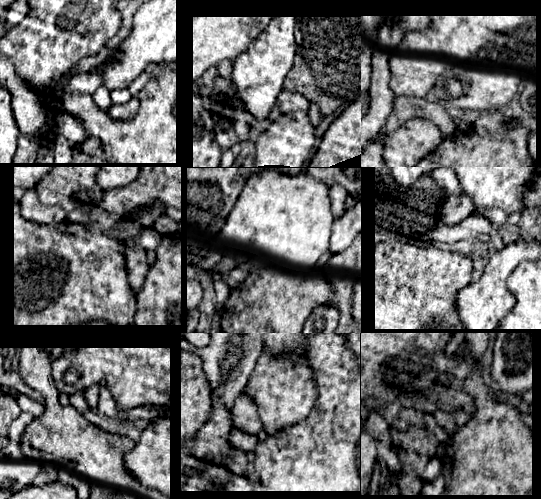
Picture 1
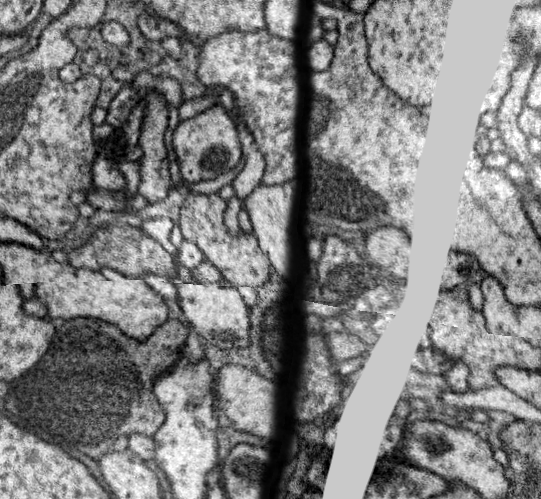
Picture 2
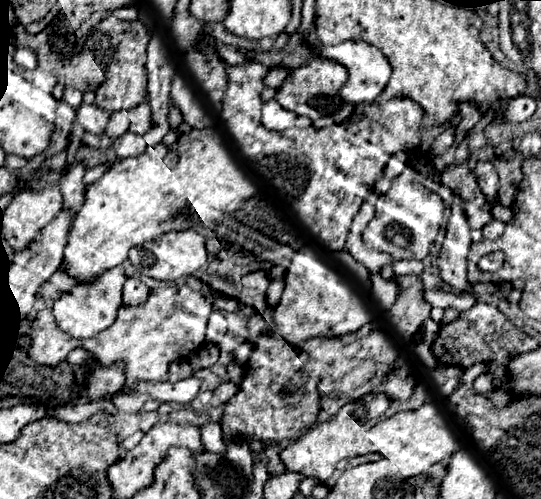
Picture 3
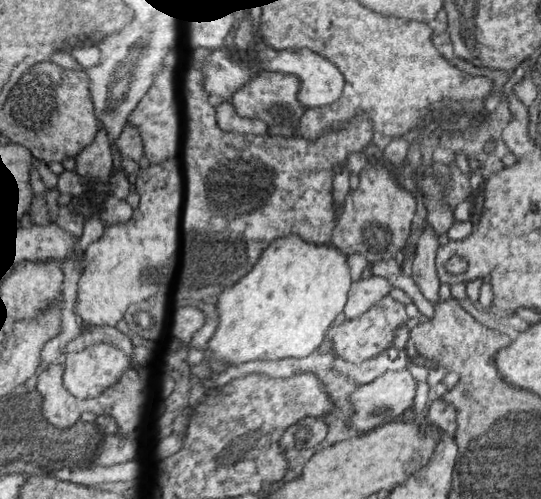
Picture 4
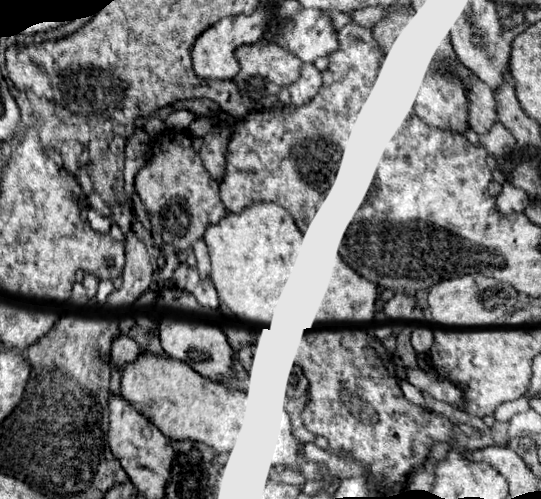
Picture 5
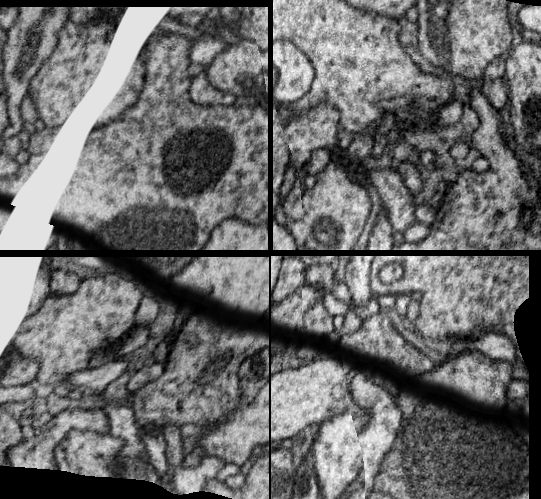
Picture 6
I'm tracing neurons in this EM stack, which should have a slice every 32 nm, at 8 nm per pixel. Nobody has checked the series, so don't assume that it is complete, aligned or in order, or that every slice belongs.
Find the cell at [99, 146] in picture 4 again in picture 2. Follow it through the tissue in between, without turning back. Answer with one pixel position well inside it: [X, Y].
[533, 123]

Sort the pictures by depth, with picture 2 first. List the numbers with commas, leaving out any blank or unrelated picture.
2, 3, 6, 4, 1, 5

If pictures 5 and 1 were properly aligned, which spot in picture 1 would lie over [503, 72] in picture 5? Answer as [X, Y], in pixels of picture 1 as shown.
[217, 384]

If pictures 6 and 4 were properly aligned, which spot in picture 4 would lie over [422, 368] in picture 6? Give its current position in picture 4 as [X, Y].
[497, 345]

